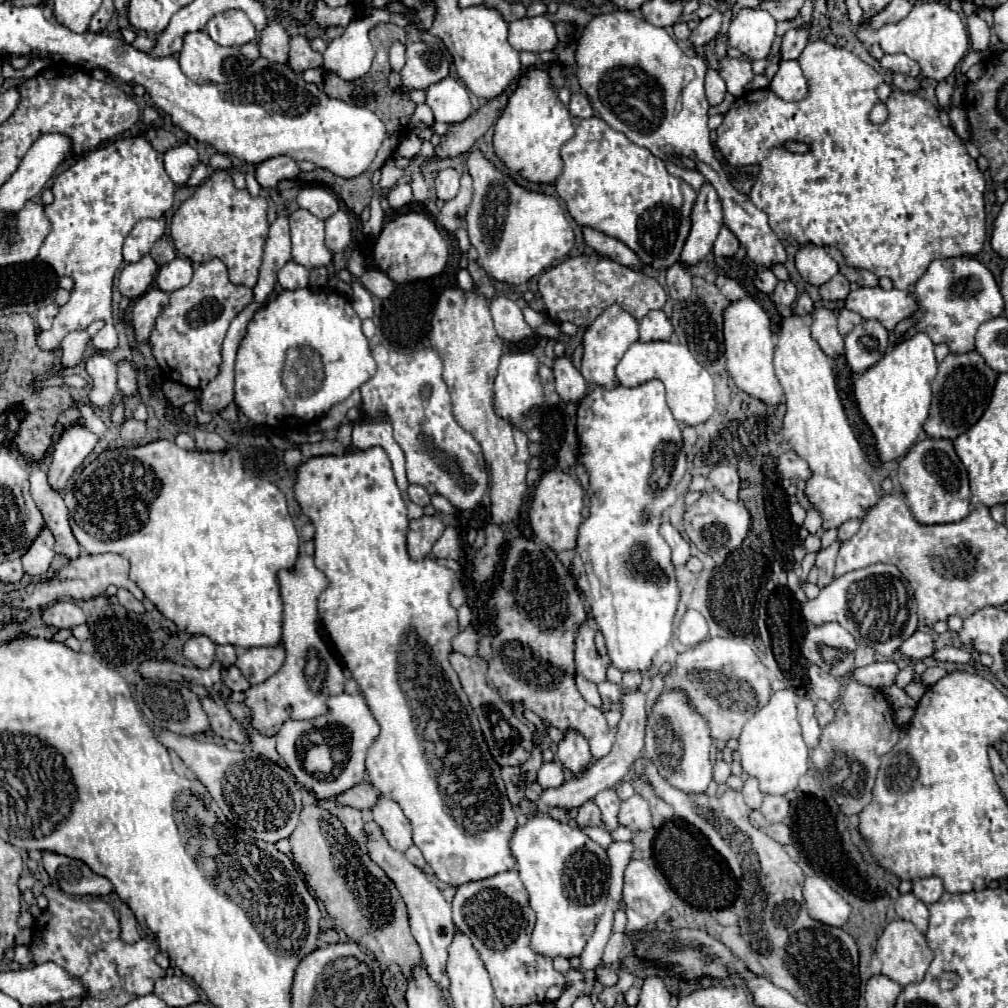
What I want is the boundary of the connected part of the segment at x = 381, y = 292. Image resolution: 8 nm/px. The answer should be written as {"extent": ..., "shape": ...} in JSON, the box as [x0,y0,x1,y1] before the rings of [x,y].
{"extent":[360,270,394,300],"shape":[[[366,270],[360,276],[360,282],[370,294],[374,294],[380,300],[386,300],[394,292],[394,282],[380,270]]]}

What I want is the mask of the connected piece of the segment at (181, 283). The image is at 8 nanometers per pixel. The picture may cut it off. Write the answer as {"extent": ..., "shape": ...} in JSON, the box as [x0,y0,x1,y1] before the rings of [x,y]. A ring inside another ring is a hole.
{"extent":[156,258,192,292],"shape":[[[174,258],[172,262],[160,266],[156,276],[156,286],[162,292],[174,292],[178,288],[184,288],[192,278],[192,266],[186,258]]]}

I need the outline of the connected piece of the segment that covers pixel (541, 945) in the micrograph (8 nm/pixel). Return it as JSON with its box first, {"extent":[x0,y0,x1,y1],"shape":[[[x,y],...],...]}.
{"extent":[510,814,610,958],"shape":[[[540,814],[526,818],[514,830],[510,850],[516,858],[520,880],[530,894],[530,908],[536,914],[532,948],[552,958],[580,956],[604,912],[608,896],[610,862],[606,862],[606,850],[582,830]]]}

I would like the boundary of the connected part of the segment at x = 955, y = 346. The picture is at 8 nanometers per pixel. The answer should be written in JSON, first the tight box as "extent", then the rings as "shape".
{"extent":[906,256,1004,352],"shape":[[[968,256],[934,260],[922,280],[918,280],[918,284],[914,286],[914,292],[918,292],[918,300],[922,300],[922,312],[914,312],[914,316],[918,316],[922,324],[906,332],[906,336],[922,330],[934,340],[934,344],[948,344],[950,352],[974,350],[974,334],[980,324],[1000,316],[1004,310],[1004,298],[990,270]]]}

